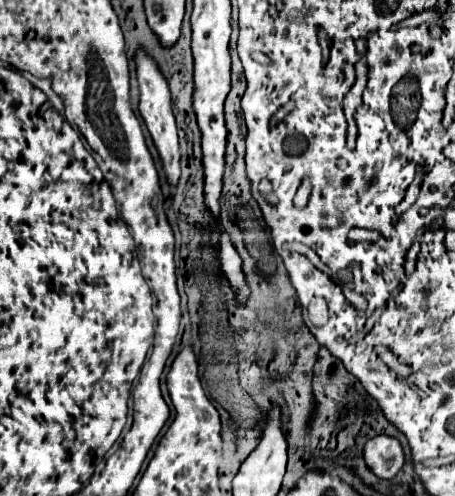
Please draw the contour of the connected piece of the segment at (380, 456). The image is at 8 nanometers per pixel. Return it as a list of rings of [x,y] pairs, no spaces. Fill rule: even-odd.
[[[376,436],[364,446],[366,466],[382,480],[390,480],[404,464],[404,452],[396,438]]]

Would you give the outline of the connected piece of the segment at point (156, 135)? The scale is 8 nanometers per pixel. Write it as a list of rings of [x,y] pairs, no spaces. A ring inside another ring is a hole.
[[[138,52],[136,64],[138,64],[138,84],[140,84],[140,114],[142,114],[146,128],[154,140],[154,146],[160,154],[168,184],[176,186],[178,178],[180,178],[180,144],[178,144],[176,122],[174,122],[174,114],[172,114],[170,90],[168,90],[164,76],[158,70],[158,66],[152,62],[152,58],[148,58],[144,52]]]

